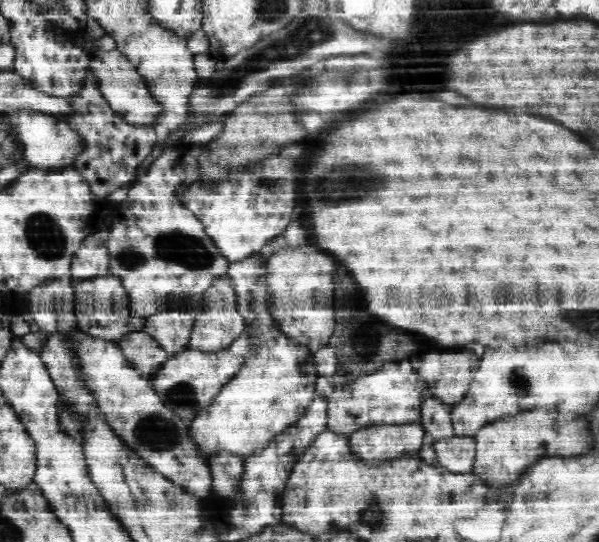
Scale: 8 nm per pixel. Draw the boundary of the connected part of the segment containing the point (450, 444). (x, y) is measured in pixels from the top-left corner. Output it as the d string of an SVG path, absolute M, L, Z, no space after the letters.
M453 435L432 442L438 465L452 473L471 473L475 464L476 440L473 436Z

